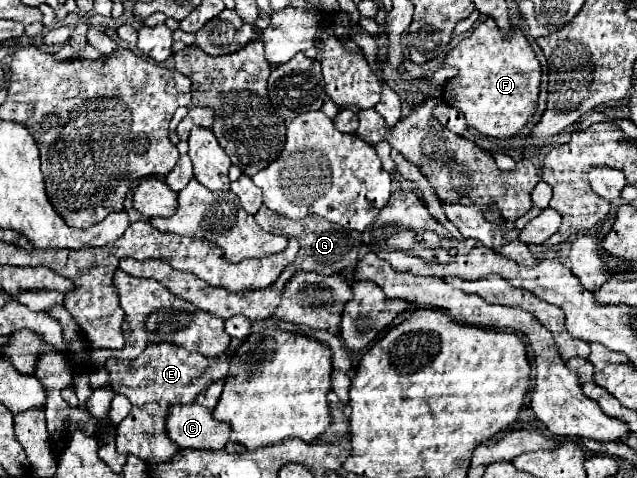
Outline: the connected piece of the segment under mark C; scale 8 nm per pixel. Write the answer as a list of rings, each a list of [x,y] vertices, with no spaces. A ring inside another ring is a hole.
[[[171,405],[167,411],[167,435],[181,449],[213,449],[213,451],[247,451],[229,439],[231,427],[215,421],[211,411],[191,405]]]

